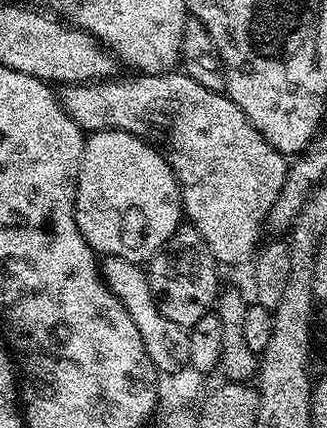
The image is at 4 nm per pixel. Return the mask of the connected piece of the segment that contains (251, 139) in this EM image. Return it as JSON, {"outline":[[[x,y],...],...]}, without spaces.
{"outline":[[[173,69],[160,75],[128,73],[125,79],[120,78],[61,86],[58,91],[60,104],[85,133],[125,131],[139,139],[147,139],[159,148],[180,183],[183,214],[187,222],[198,229],[217,264],[247,264],[261,246],[260,234],[266,231],[268,214],[274,201],[278,201],[282,181],[286,181],[289,160],[284,159],[283,153],[271,143],[268,135],[254,129],[246,113],[242,113],[242,109],[238,109],[238,105],[234,105],[234,101],[230,101],[227,95],[206,89],[206,85],[198,85],[198,81],[184,74],[183,70]]]}

